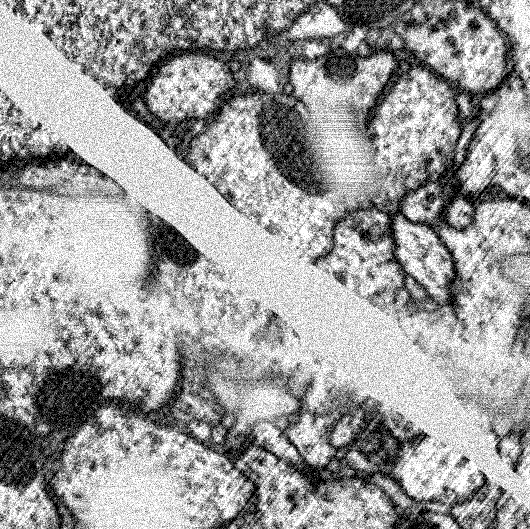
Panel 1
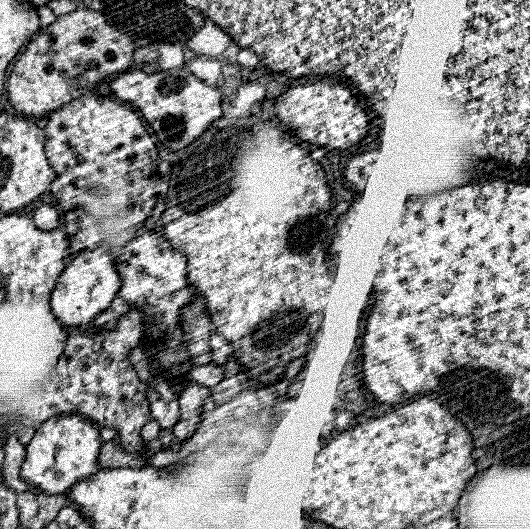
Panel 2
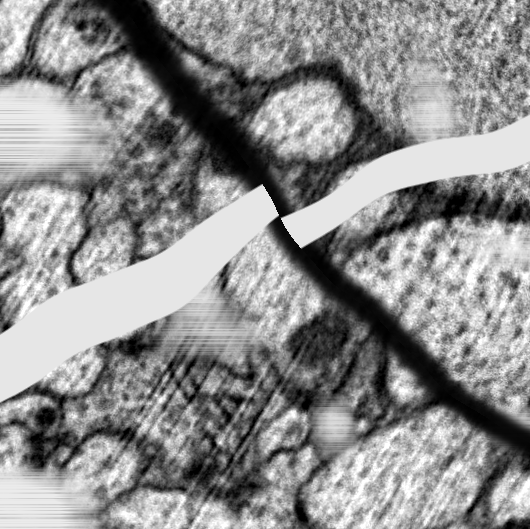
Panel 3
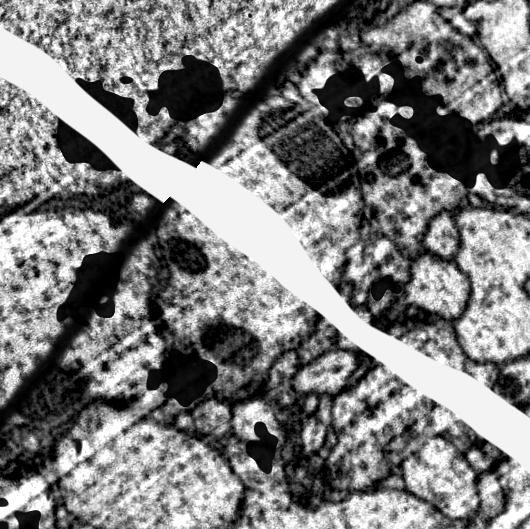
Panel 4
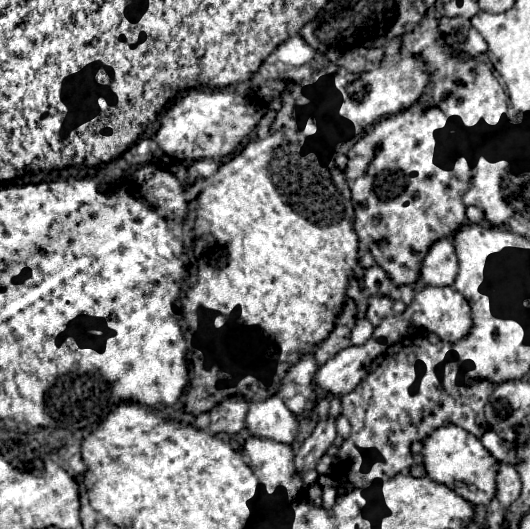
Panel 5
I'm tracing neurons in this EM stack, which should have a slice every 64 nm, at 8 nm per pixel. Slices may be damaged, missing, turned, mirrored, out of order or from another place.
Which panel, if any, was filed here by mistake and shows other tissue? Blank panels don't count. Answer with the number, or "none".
none

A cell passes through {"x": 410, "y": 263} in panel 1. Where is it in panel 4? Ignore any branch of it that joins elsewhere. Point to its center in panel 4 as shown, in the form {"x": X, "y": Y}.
{"x": 437, "y": 286}

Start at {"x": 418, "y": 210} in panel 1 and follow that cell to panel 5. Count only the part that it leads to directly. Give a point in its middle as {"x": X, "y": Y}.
{"x": 440, "y": 265}

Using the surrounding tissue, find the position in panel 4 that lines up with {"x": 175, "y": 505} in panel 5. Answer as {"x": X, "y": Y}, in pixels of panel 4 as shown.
{"x": 158, "y": 507}

